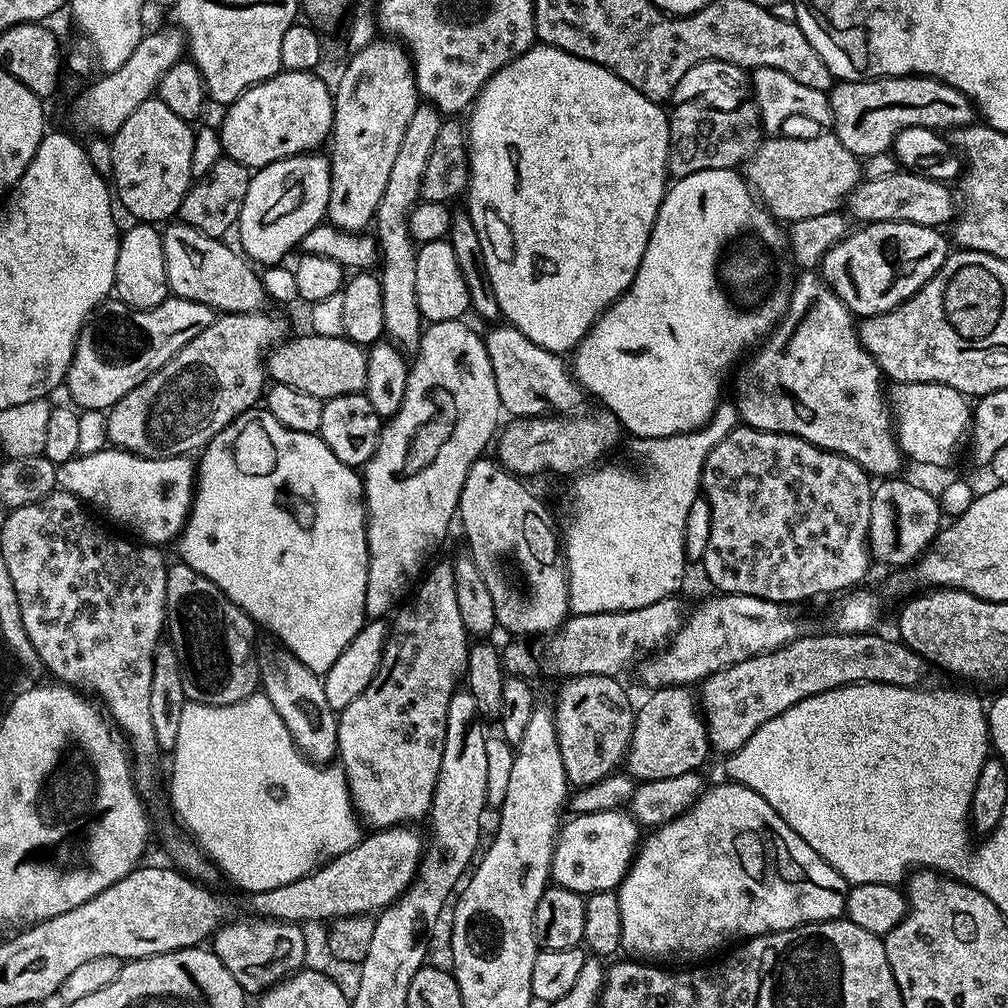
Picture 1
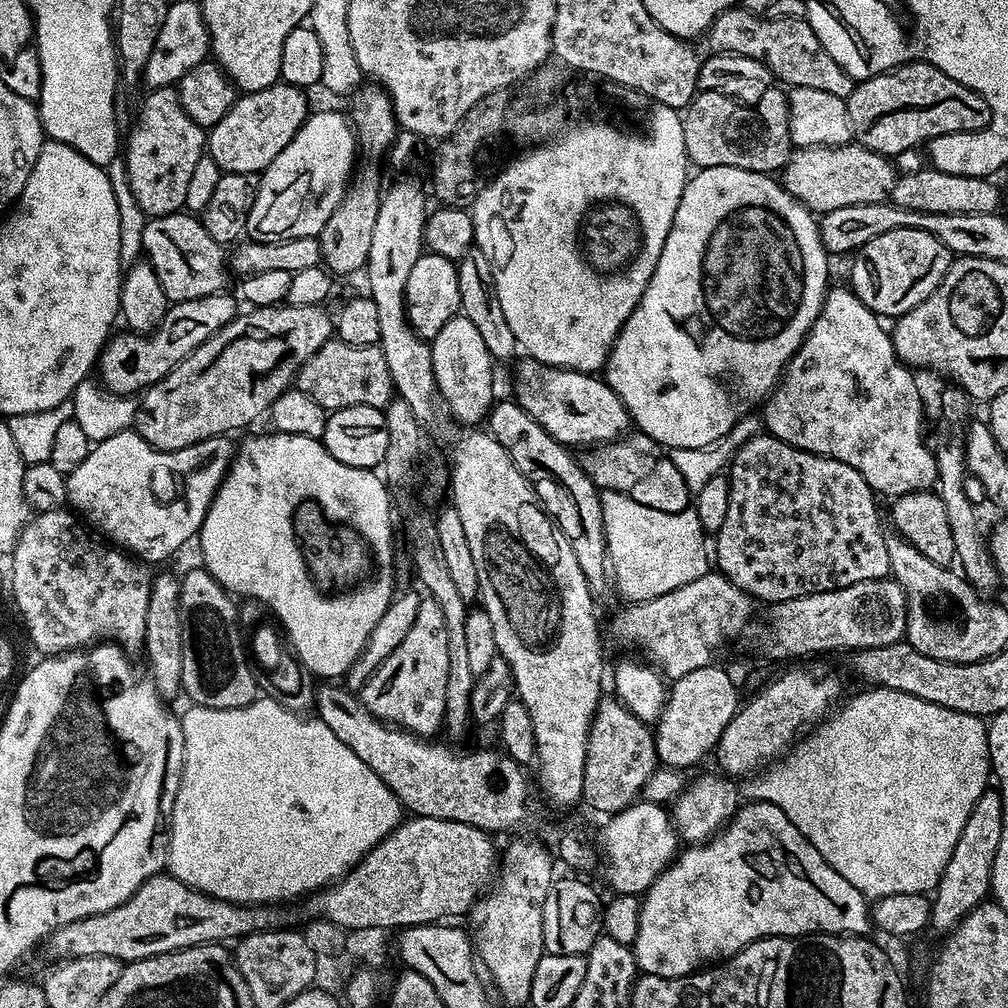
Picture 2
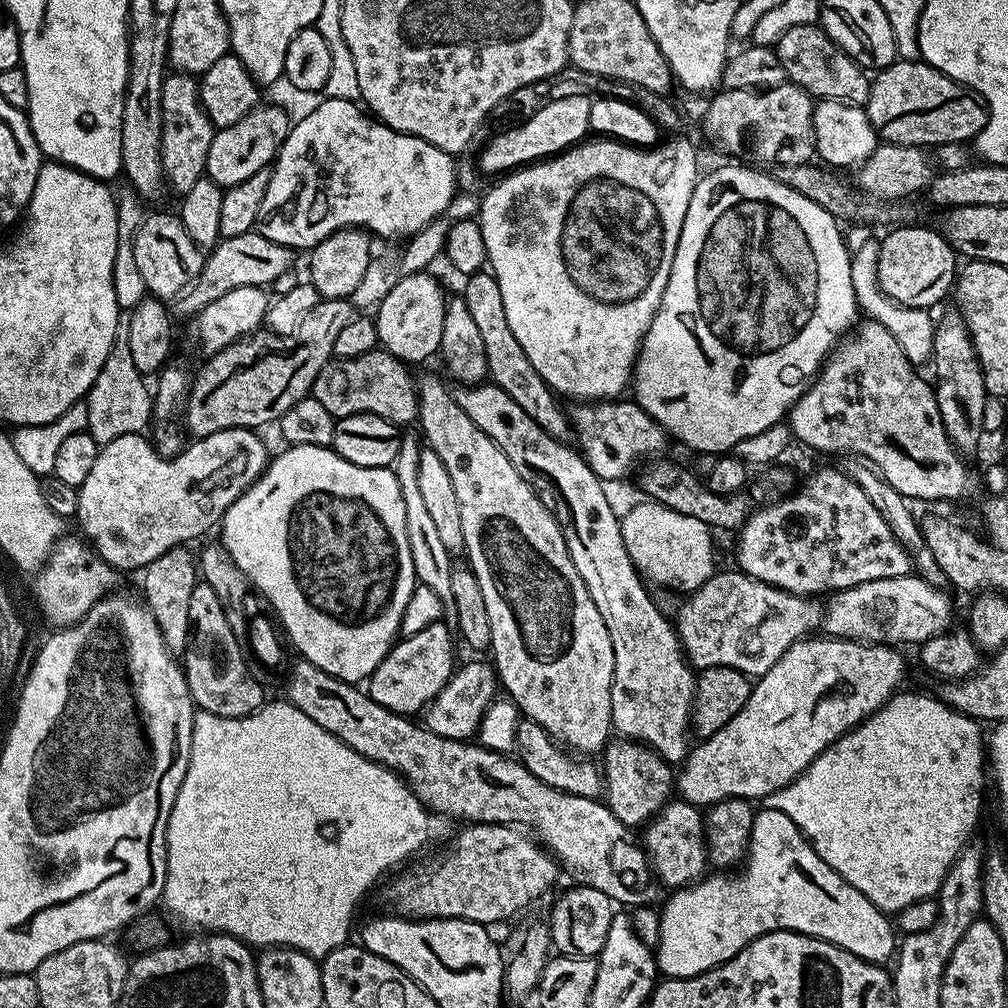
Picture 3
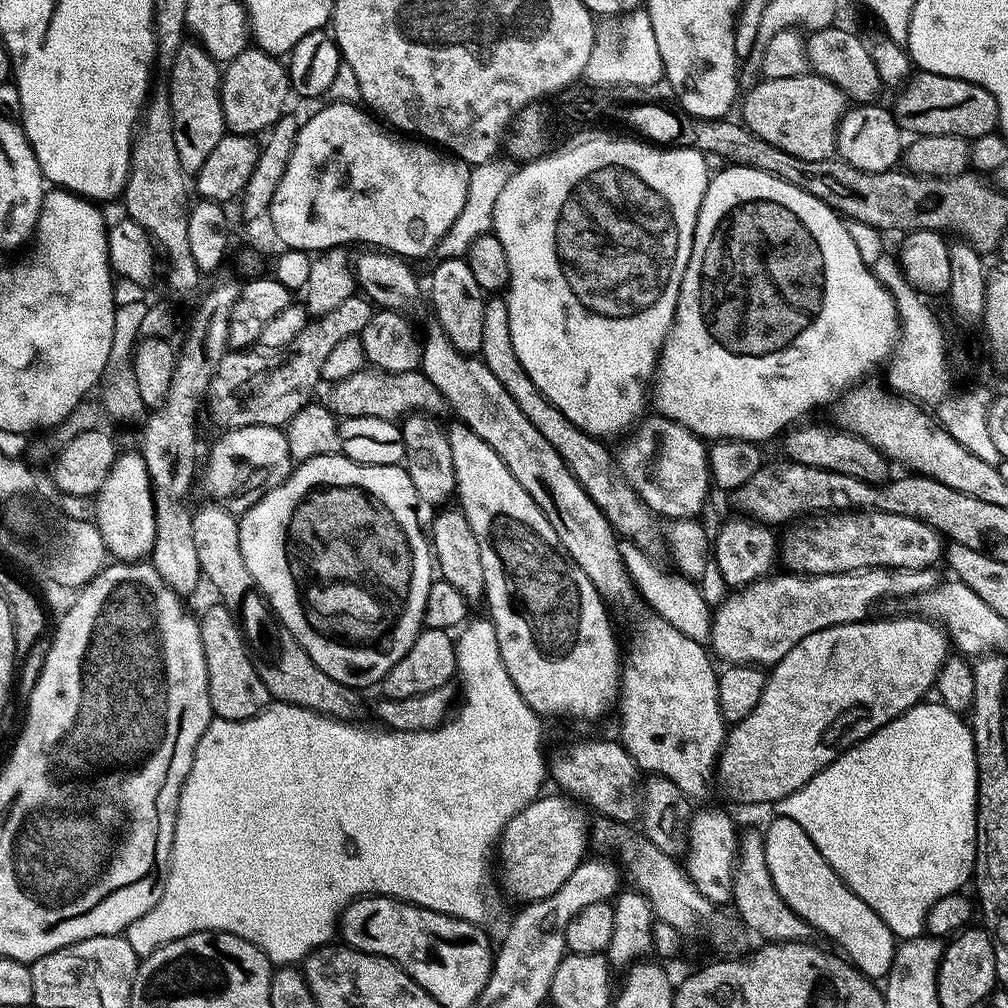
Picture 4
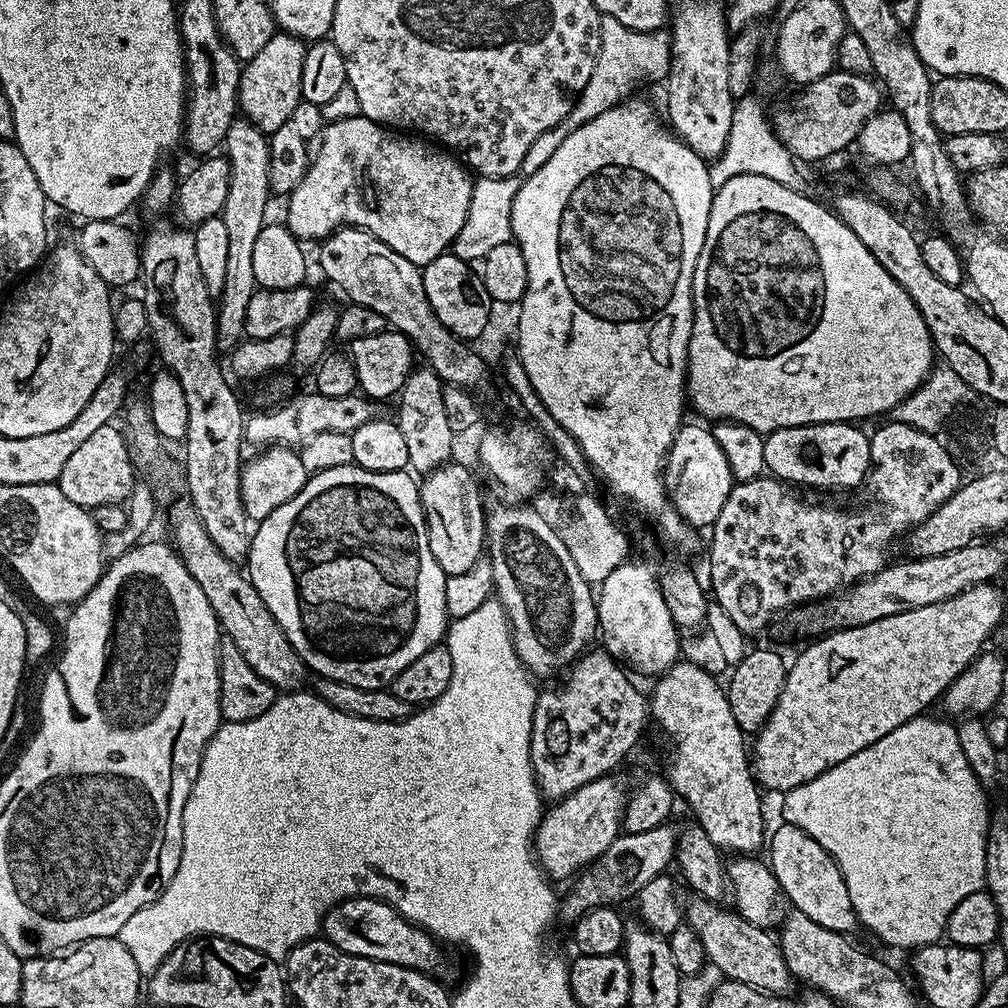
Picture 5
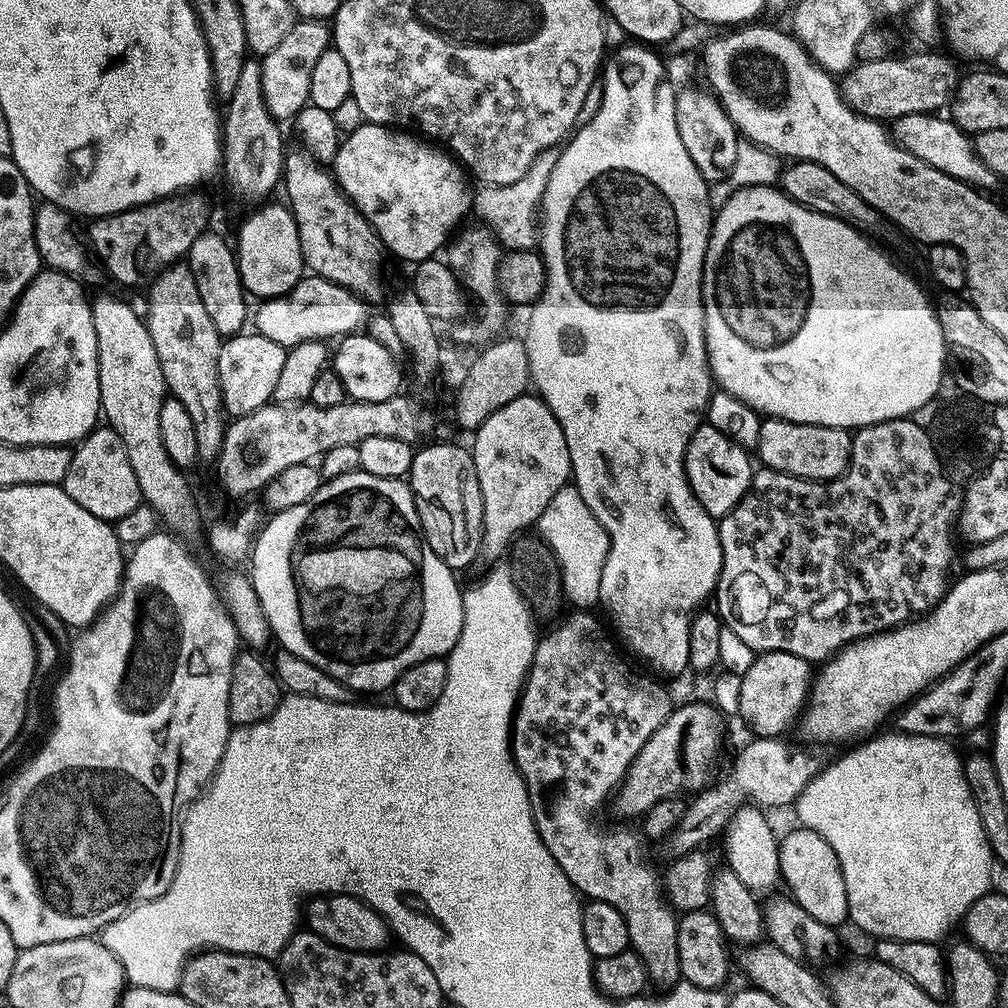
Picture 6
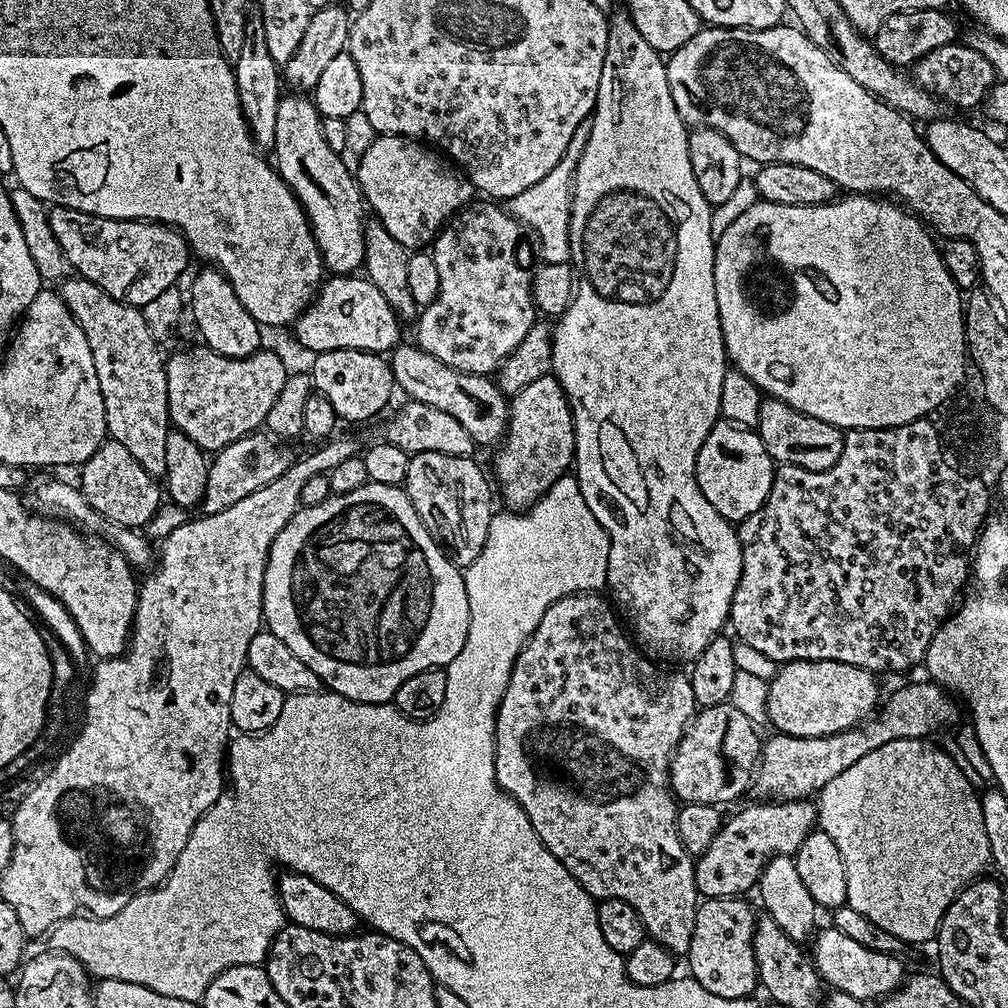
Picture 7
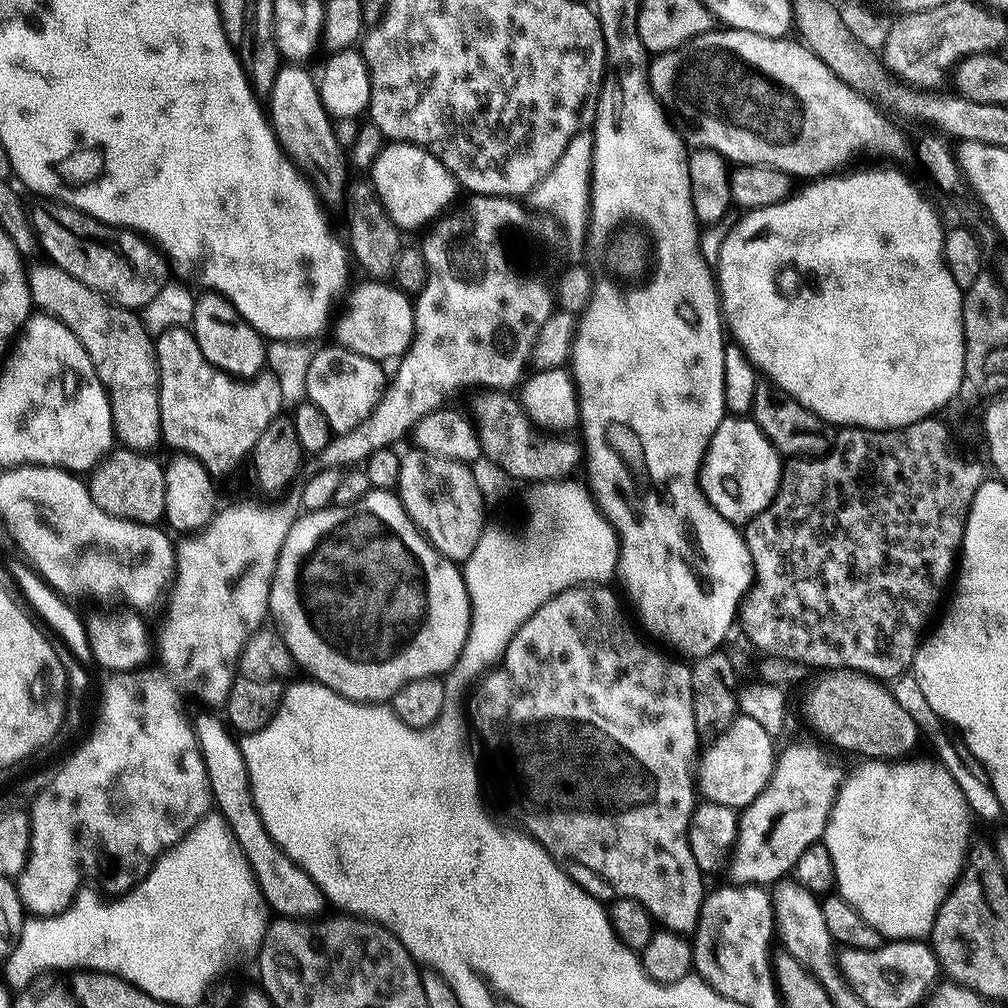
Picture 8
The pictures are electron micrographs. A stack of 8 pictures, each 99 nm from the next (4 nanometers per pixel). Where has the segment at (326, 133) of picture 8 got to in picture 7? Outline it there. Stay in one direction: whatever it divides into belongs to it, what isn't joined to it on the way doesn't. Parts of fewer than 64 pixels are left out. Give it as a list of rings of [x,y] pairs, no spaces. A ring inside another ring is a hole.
[[[281,95],[274,142],[277,160],[274,167],[304,207],[304,215],[312,227],[312,237],[324,257],[325,269],[332,274],[355,273],[364,262],[366,201],[353,169],[344,165],[345,157],[332,150],[330,143],[326,142],[326,134],[322,134],[321,114],[307,95]]]

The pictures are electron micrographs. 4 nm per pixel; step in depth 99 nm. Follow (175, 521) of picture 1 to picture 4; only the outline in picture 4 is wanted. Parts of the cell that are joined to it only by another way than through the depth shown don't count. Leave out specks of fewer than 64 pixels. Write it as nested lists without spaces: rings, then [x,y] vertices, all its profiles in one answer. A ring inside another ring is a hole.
[[[277,425],[238,427],[227,429],[220,435],[210,450],[205,468],[203,465],[200,483],[209,499],[225,505],[235,516],[241,516],[289,476],[294,461],[285,431]],[[137,451],[117,455],[95,502],[94,523],[103,536],[105,551],[115,561],[135,563],[151,555],[156,532],[155,501],[145,460]]]

